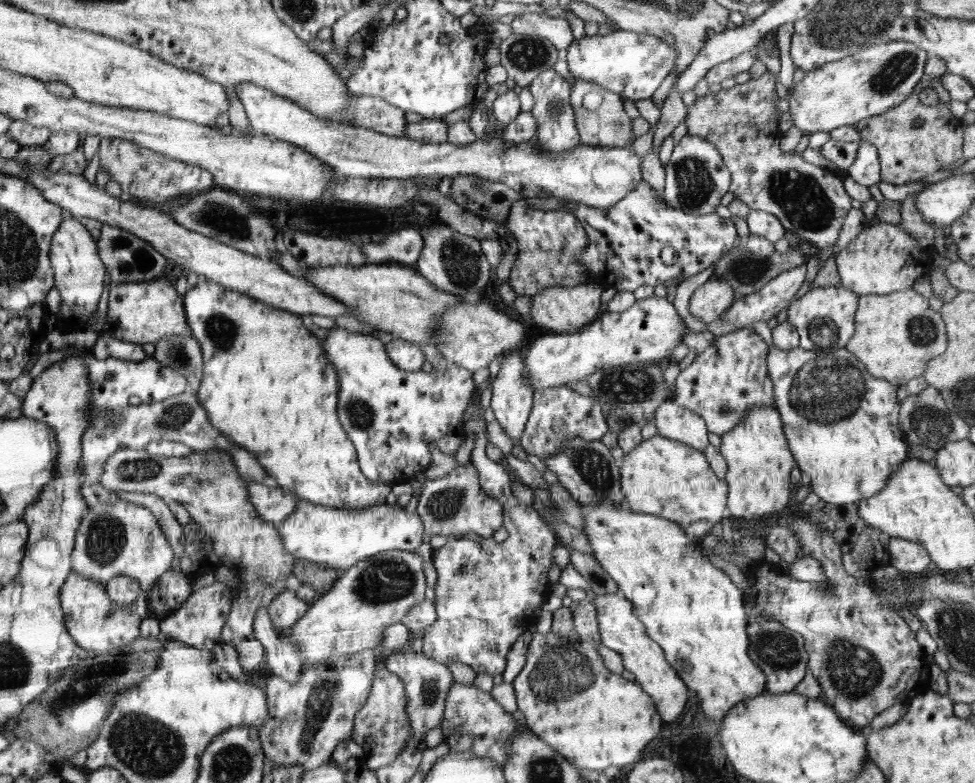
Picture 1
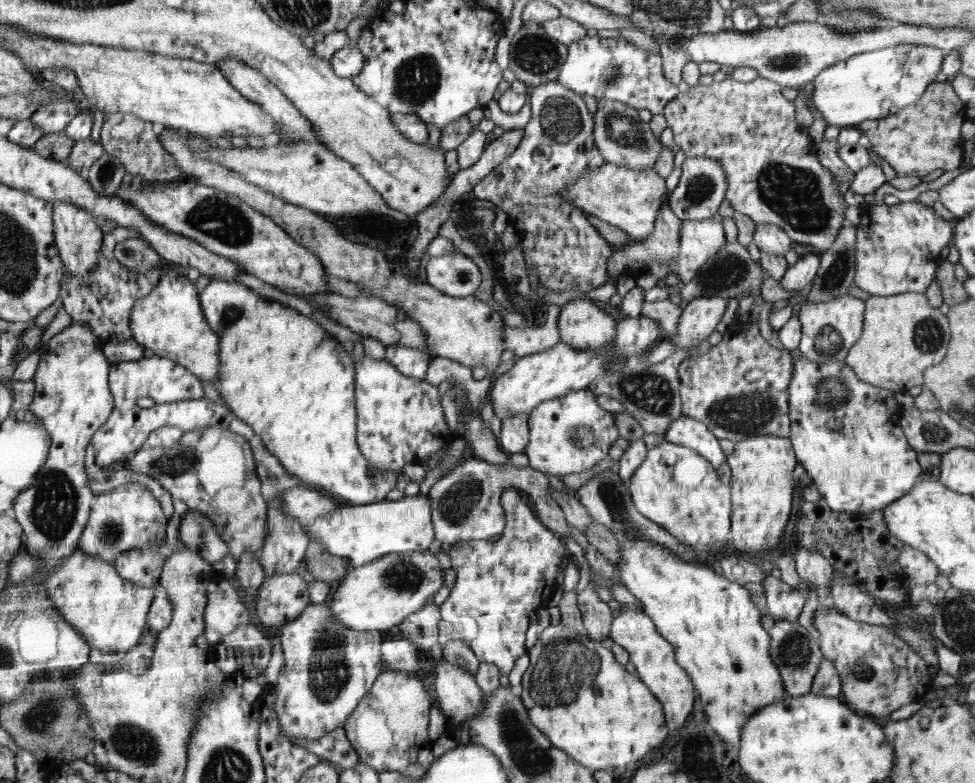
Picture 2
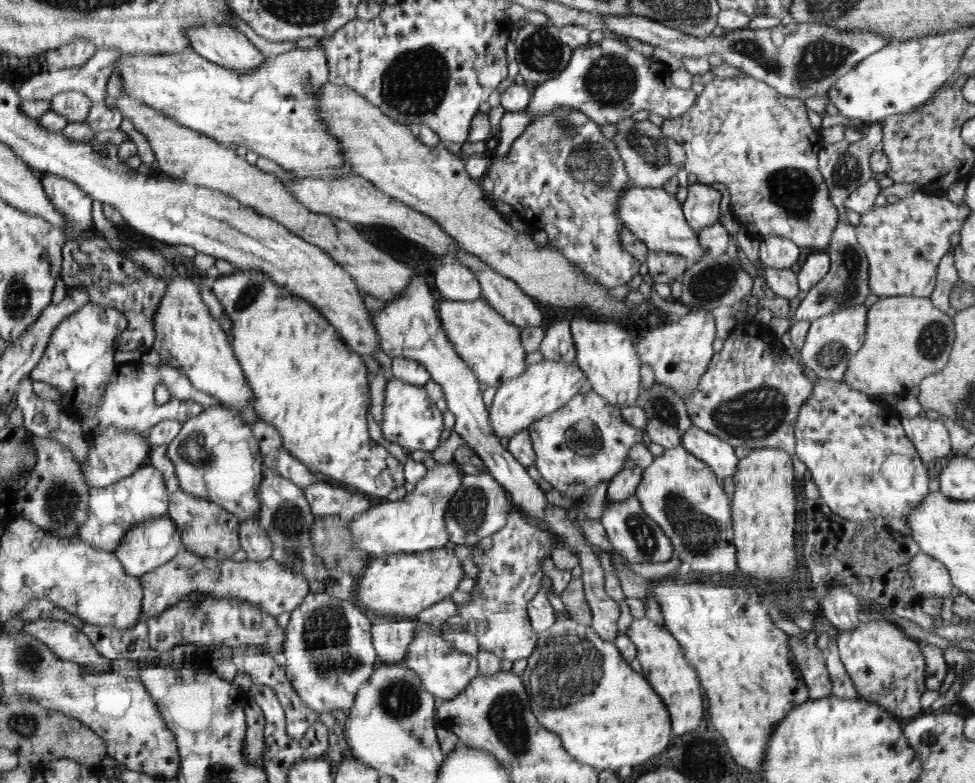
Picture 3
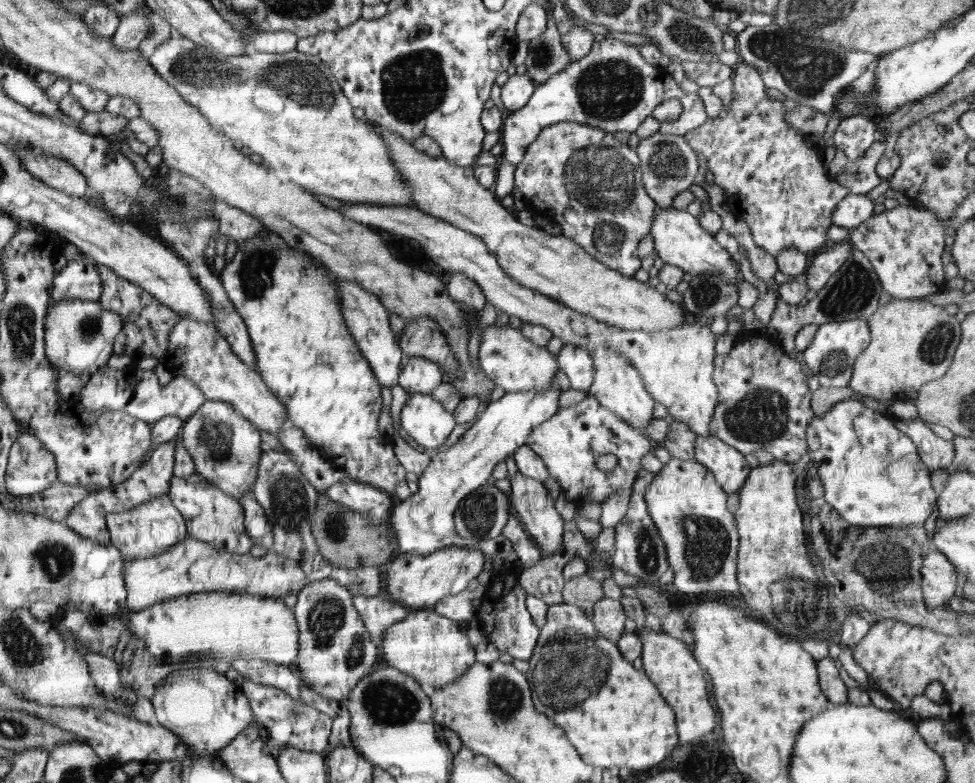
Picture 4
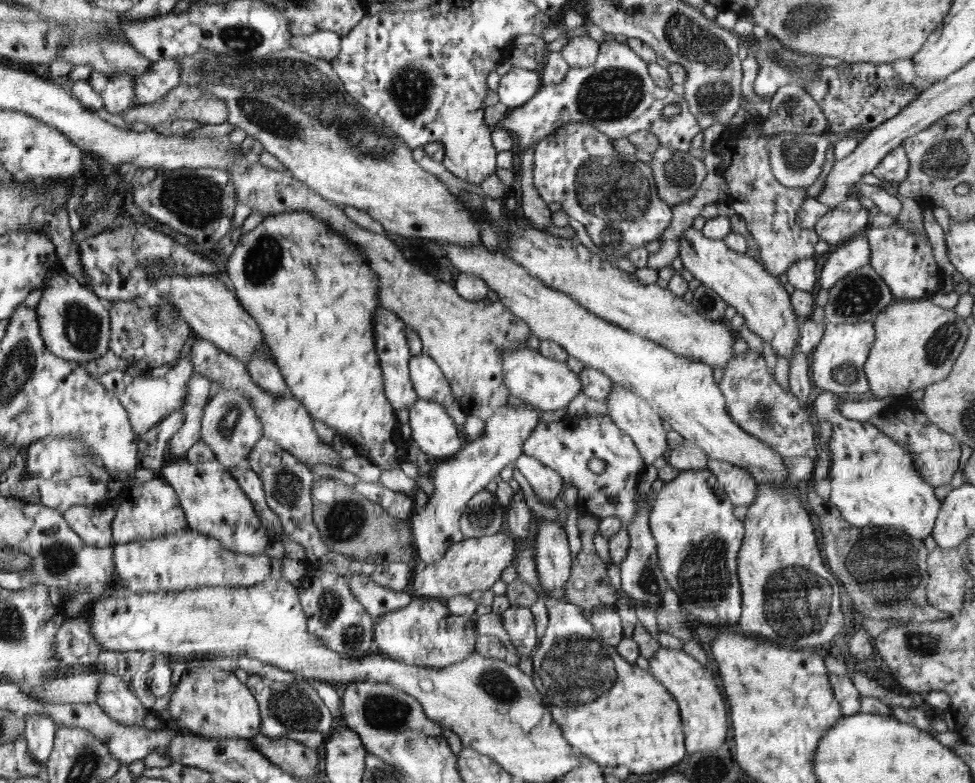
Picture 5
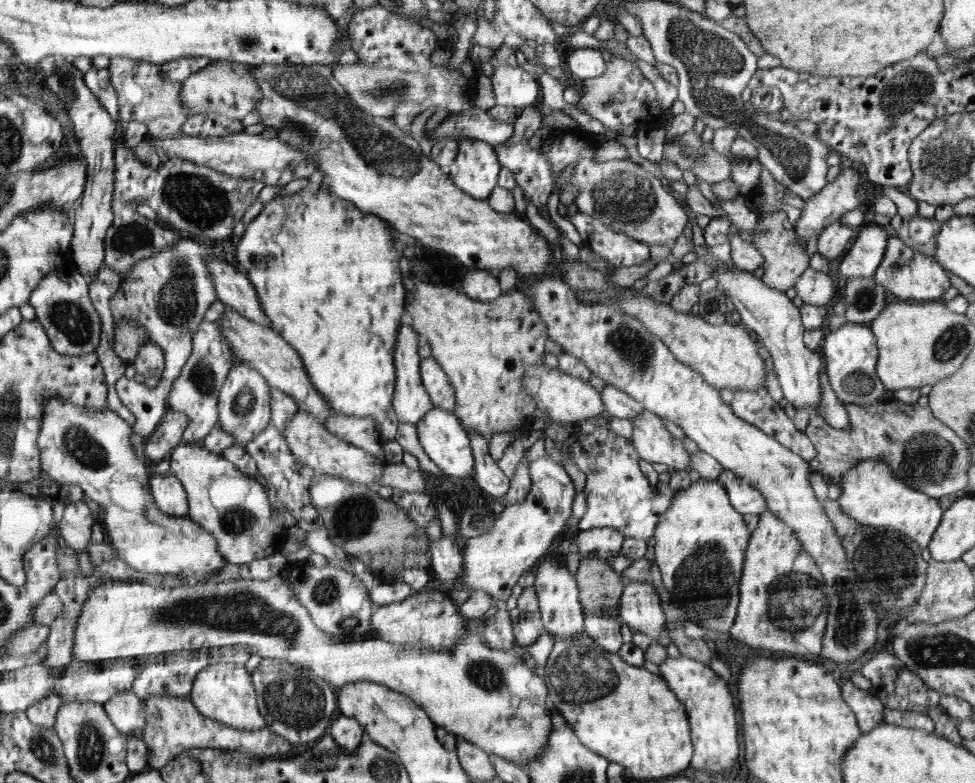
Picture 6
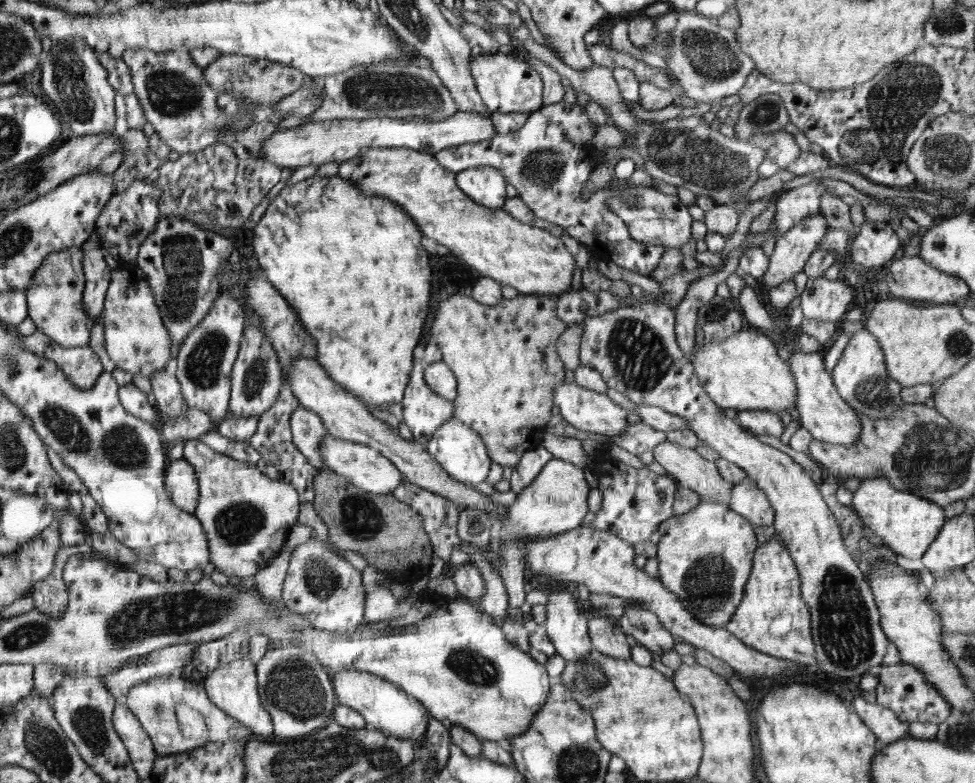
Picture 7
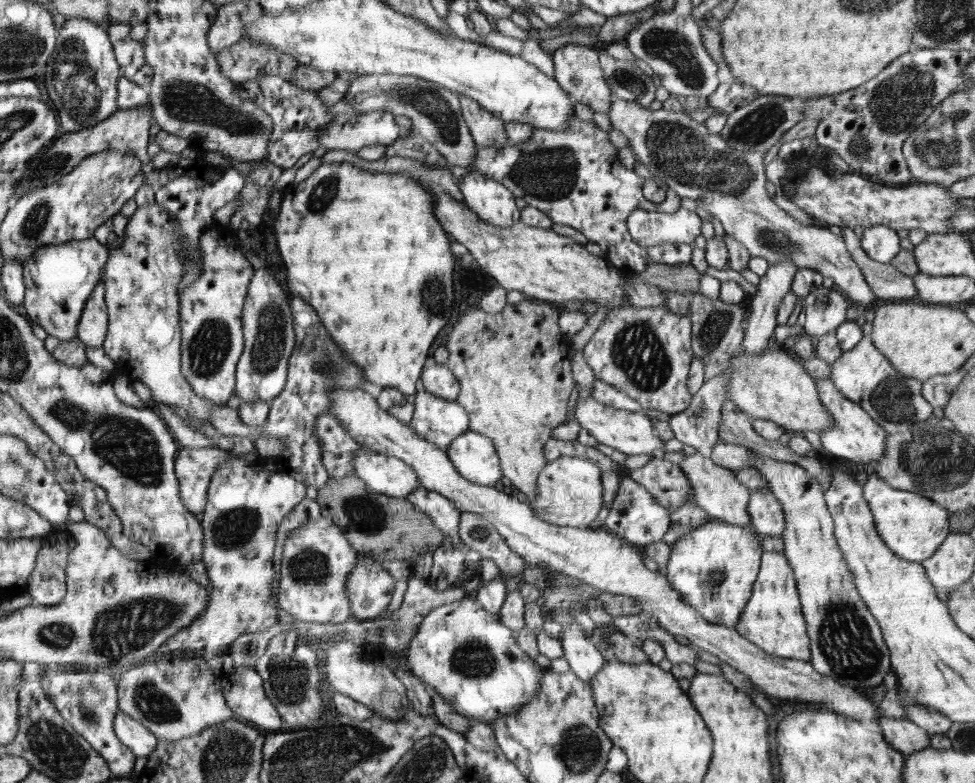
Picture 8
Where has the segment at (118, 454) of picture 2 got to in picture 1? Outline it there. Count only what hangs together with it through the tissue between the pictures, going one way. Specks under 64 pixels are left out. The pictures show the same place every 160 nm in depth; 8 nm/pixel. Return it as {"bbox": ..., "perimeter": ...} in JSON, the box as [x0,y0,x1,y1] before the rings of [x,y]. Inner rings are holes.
{"bbox":[75,347,272,508],"perimeter":[[[78,347],[75,356],[89,362],[90,381],[92,381],[93,418],[85,428],[82,440],[81,464],[85,482],[81,486],[88,508],[96,504],[110,502],[111,491],[101,485],[101,474],[105,471],[108,459],[122,449],[146,449],[154,440],[171,440],[181,442],[192,451],[223,450],[229,460],[237,465],[237,471],[246,481],[272,483],[265,468],[249,449],[233,443],[221,429],[212,425],[208,412],[198,400],[198,391],[188,390],[188,378],[178,370],[170,369],[146,356],[140,362],[129,362],[117,359],[96,360],[87,349]],[[130,396],[138,396],[141,404],[132,406]]]}

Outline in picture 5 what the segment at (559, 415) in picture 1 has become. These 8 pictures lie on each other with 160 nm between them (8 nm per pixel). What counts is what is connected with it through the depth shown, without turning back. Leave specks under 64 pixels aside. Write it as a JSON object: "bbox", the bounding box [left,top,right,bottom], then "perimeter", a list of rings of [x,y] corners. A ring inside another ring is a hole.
{"bbox":[523,415,646,527],"perimeter":[[[570,415],[561,421],[540,421],[530,433],[523,446],[523,453],[537,458],[542,464],[553,468],[562,477],[566,486],[578,489],[578,498],[582,502],[584,510],[590,515],[596,515],[601,519],[607,516],[617,516],[626,527],[631,523],[633,516],[640,510],[640,496],[637,489],[638,481],[646,467],[641,452],[634,441],[617,424],[613,423],[608,415]],[[592,458],[600,458],[607,463],[606,469],[600,474],[592,473],[588,469],[588,462]]]}

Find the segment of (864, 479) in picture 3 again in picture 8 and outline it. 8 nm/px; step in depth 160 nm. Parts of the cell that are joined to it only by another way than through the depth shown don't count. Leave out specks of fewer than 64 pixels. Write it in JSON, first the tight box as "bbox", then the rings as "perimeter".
{"bbox":[863,472,950,563],"perimeter":[[[870,472],[863,487],[863,497],[870,507],[876,530],[886,546],[908,562],[921,563],[930,558],[950,534],[949,516],[942,506],[916,492],[896,490]]]}

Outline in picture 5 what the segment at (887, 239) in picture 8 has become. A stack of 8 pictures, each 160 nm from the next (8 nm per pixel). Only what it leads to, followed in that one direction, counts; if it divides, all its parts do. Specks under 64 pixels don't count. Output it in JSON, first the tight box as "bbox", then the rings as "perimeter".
{"bbox":[817,234,870,289],"perimeter":[[[863,234],[832,248],[820,270],[820,282],[817,282],[820,289],[833,289],[835,284],[850,272],[870,265],[870,256],[870,245]]]}

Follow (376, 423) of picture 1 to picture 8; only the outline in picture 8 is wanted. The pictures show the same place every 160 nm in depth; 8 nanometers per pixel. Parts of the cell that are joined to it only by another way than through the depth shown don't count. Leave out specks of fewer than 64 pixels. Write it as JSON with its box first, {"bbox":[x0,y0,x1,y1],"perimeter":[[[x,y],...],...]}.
{"bbox":[447,430,503,487],"perimeter":[[[468,430],[453,440],[447,452],[457,471],[474,484],[494,487],[503,477],[497,452],[487,436]]]}

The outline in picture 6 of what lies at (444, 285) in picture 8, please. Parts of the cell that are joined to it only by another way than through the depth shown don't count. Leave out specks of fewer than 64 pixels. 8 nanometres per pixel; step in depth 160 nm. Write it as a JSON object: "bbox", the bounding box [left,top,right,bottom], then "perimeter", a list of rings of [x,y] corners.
{"bbox":[236,188,406,444],"perimeter":[[[306,188],[302,193],[284,195],[284,197],[274,197],[263,206],[263,209],[246,228],[236,247],[236,261],[240,271],[246,274],[248,280],[254,286],[256,297],[264,309],[264,314],[270,319],[271,328],[279,333],[297,352],[300,353],[302,362],[305,362],[306,370],[309,370],[313,384],[316,389],[329,401],[329,406],[335,410],[336,414],[344,416],[355,416],[356,418],[366,418],[371,416],[379,424],[382,444],[387,440],[392,440],[396,436],[398,419],[394,414],[393,395],[396,392],[397,366],[396,352],[397,336],[400,334],[402,320],[405,319],[406,311],[406,290],[402,282],[402,270],[400,270],[400,258],[402,254],[392,248],[395,238],[391,231],[394,228],[389,222],[381,217],[374,216],[370,212],[362,212],[357,205],[350,201],[342,200],[340,196],[334,196],[328,189],[321,188],[313,194]]]}

